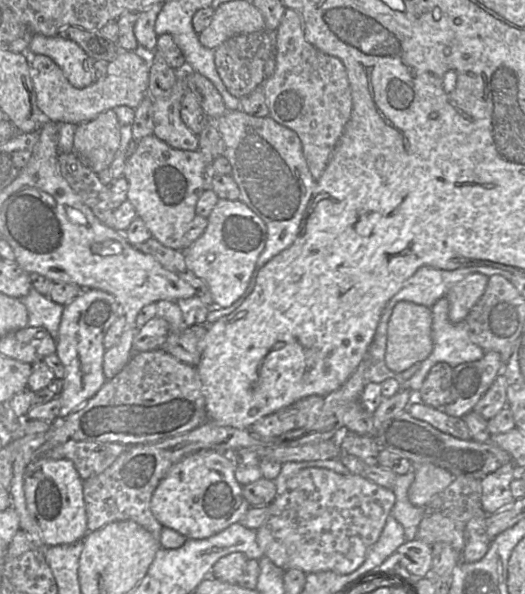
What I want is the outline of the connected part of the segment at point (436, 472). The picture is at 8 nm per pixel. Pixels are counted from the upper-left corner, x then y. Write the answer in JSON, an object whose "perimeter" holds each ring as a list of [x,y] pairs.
{"perimeter":[[[432,464],[415,465],[413,469],[415,478],[409,487],[408,498],[417,507],[425,507],[454,480],[450,472]]]}

